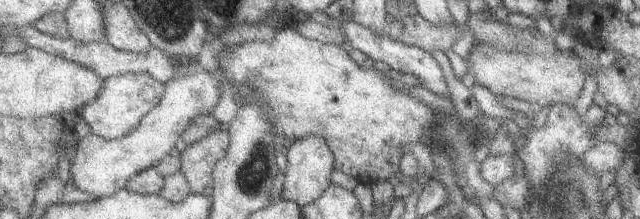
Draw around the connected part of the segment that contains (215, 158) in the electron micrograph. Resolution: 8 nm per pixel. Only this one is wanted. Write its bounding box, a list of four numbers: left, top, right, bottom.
[180,130,229,196]

